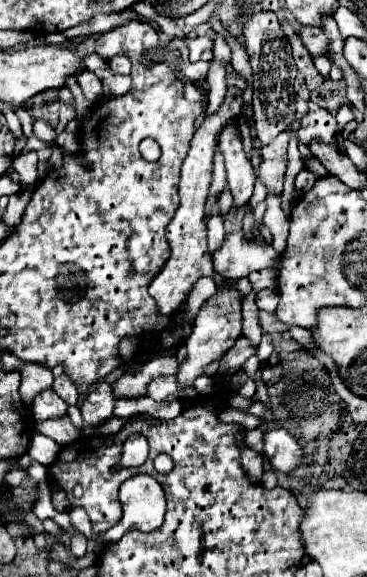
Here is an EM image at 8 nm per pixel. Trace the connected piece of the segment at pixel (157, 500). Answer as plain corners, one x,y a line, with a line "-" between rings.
133,475
119,487
119,501
123,517
105,533
99,533
101,541
119,541
125,531
153,531
159,529
165,515
165,495
161,485
151,475

